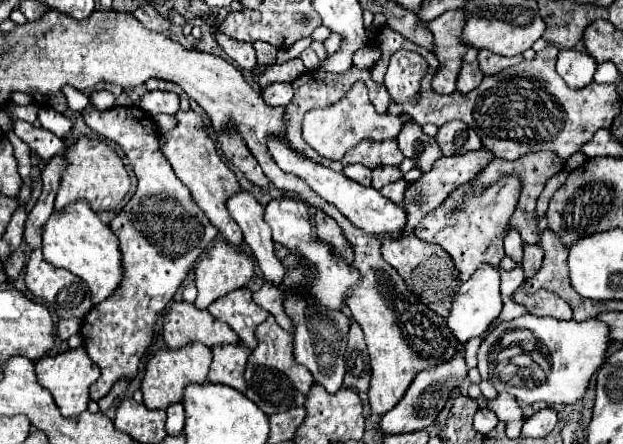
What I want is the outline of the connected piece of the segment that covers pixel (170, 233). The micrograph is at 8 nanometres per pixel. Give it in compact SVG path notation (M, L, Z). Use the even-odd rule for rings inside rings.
M90 104L80 114L92 130L104 134L126 152L138 178L134 196L110 222L110 230L116 232L122 252L120 288L116 288L116 292L104 302L94 304L80 328L86 354L102 372L90 386L90 398L98 402L118 380L132 380L136 376L138 362L152 344L156 318L172 300L196 258L214 240L218 228L210 224L204 212L196 206L190 190L176 178L170 162L160 150L160 134L148 112L140 106L98 110Z

